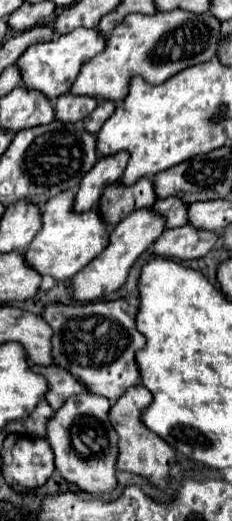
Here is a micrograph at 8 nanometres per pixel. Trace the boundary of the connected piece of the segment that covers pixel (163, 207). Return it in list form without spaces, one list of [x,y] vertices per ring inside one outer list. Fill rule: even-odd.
[[[168,197],[168,199],[156,199],[154,205],[150,207],[154,213],[162,215],[166,219],[166,227],[182,227],[186,225],[186,205],[178,197]]]

